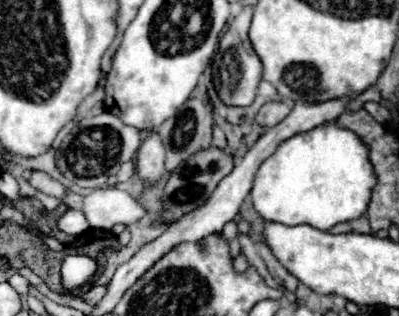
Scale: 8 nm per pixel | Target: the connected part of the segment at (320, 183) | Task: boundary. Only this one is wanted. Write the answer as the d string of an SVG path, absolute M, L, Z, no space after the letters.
M330 120L284 140L276 152L260 164L252 182L250 198L256 212L268 222L282 222L288 226L310 224L318 230L330 230L340 222L360 218L368 210L368 200L374 186L376 174L372 172L372 162L368 160L368 144L364 144L356 132L340 128L336 126L336 120Z

